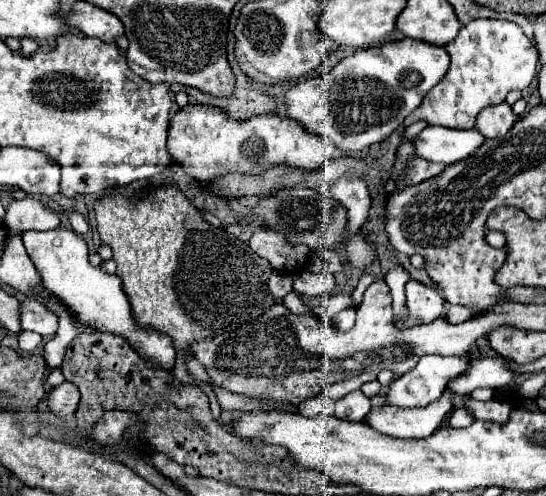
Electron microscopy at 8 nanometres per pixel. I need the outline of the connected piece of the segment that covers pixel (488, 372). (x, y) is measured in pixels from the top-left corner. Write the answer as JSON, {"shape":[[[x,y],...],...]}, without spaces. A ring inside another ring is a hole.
{"shape":[[[486,357],[486,359],[472,359],[470,369],[450,381],[446,389],[458,395],[468,395],[478,387],[506,387],[514,379],[514,373],[504,365],[502,357]]]}

